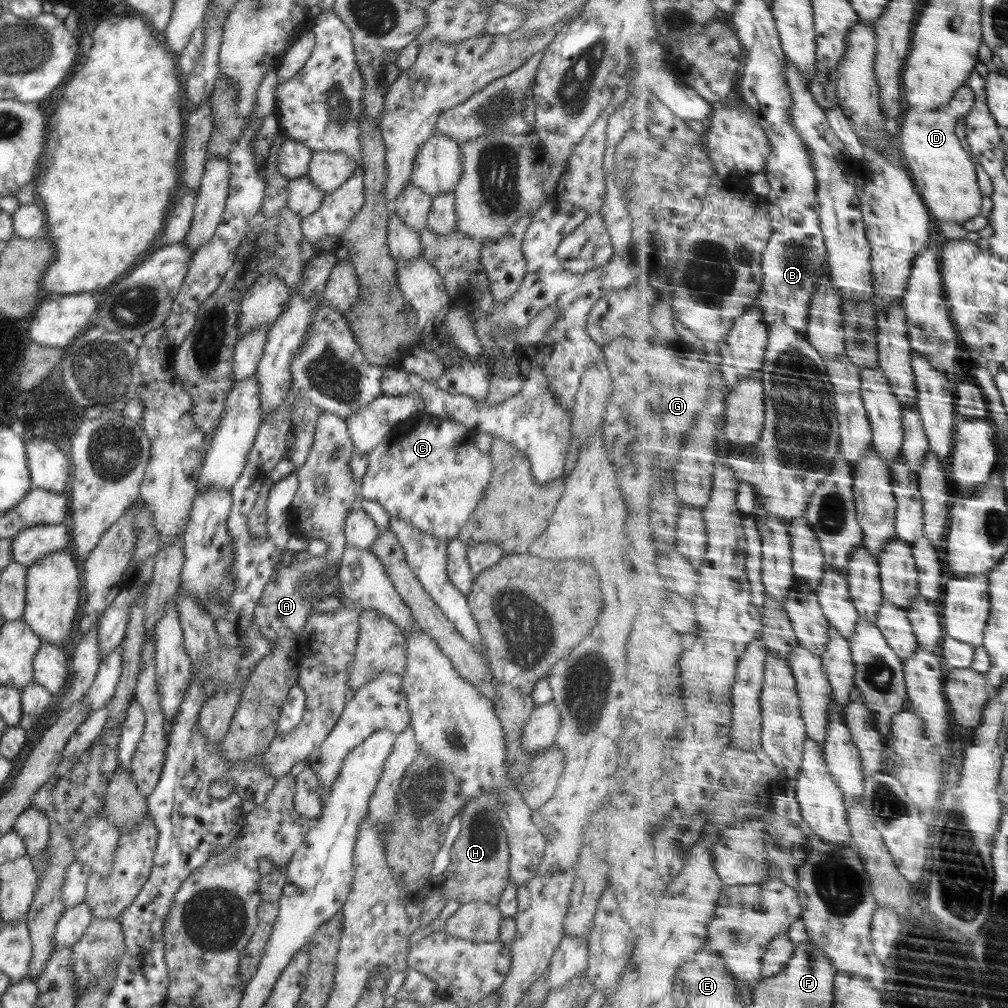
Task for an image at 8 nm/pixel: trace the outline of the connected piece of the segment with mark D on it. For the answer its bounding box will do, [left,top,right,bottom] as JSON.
[900,86,984,224]

